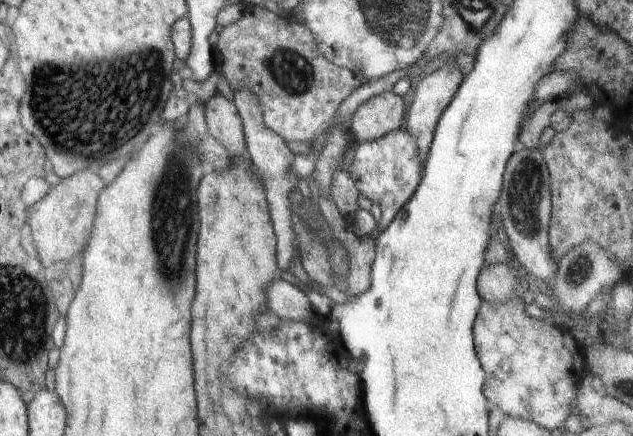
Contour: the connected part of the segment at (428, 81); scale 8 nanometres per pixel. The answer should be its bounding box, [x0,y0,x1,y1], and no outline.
[406,63,464,164]

